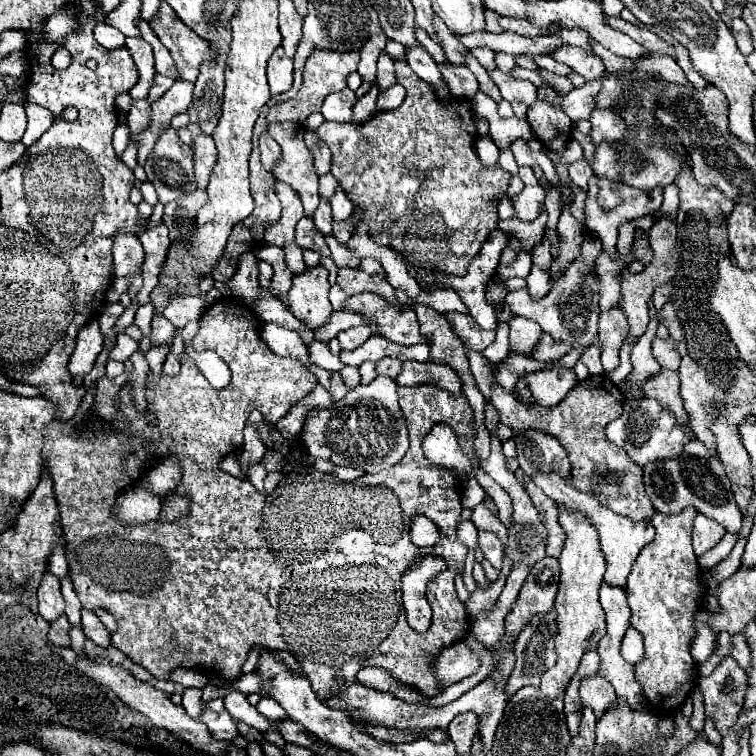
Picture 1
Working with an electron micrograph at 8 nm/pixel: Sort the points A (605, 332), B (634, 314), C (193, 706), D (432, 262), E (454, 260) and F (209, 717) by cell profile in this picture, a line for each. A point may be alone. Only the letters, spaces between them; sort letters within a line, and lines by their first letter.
A
B
C
D E
F

